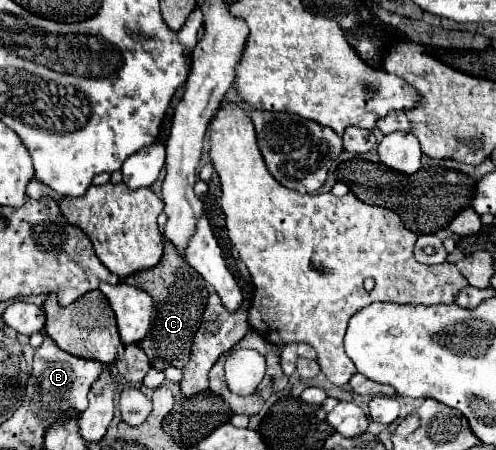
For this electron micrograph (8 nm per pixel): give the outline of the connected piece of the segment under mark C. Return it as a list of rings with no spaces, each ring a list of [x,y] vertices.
[[[163,239],[163,243],[165,243],[165,253],[155,267],[143,269],[143,271],[137,271],[125,277],[127,283],[135,283],[137,287],[145,289],[153,297],[155,311],[153,311],[151,329],[145,341],[139,343],[139,347],[149,357],[151,365],[161,371],[167,367],[183,369],[187,365],[191,343],[201,325],[201,315],[203,315],[207,297],[209,297],[203,277],[181,255],[177,255],[177,249],[173,243],[169,243],[167,239]]]

